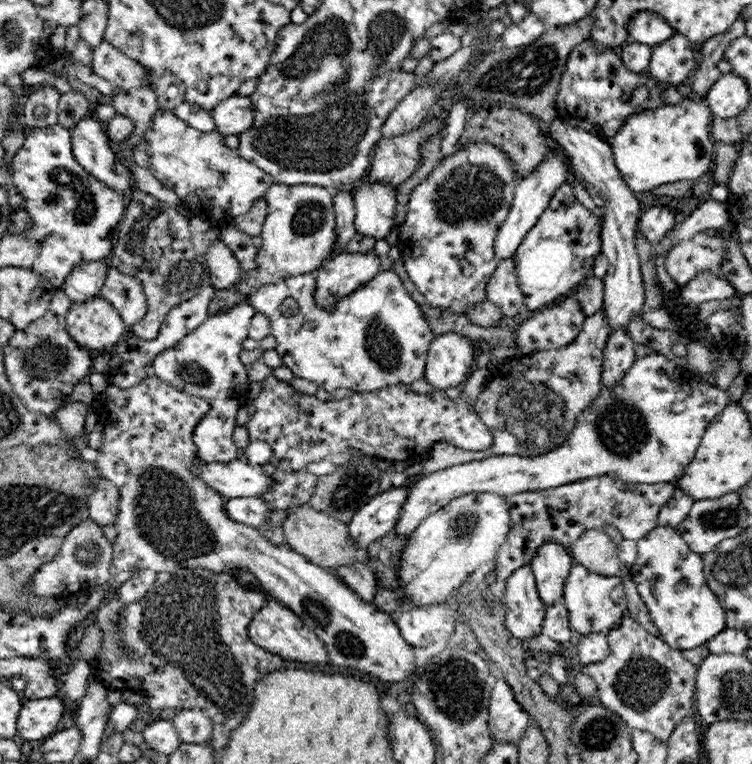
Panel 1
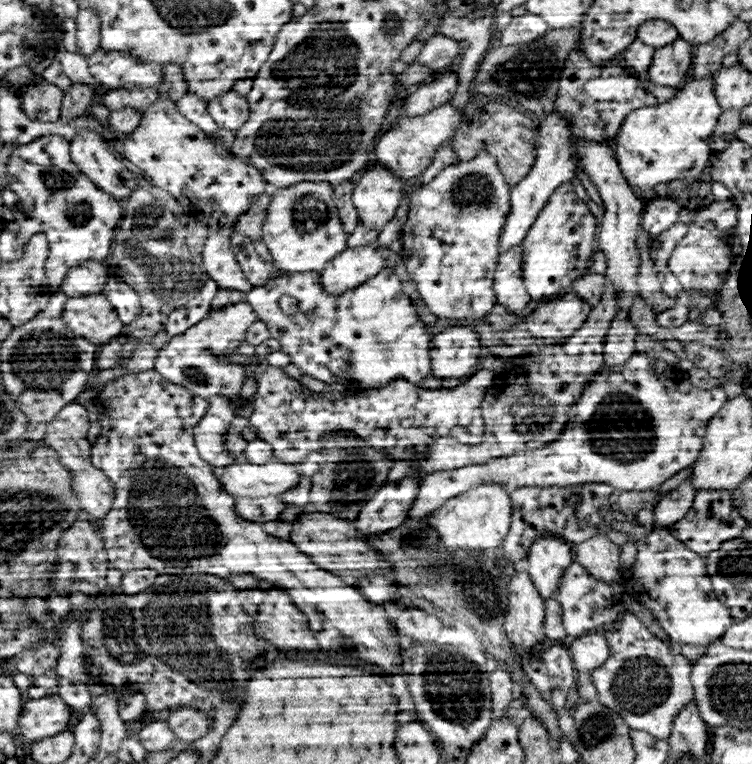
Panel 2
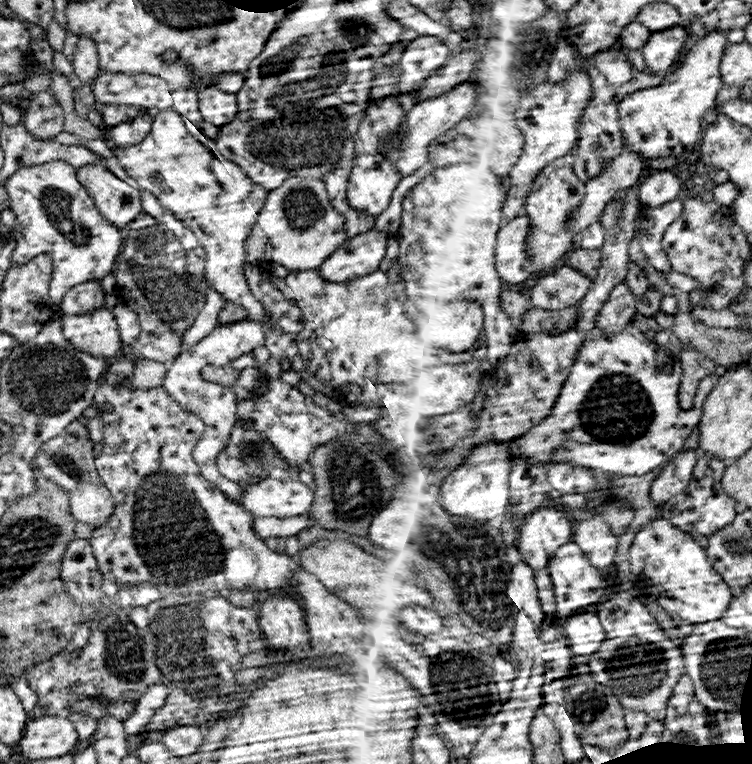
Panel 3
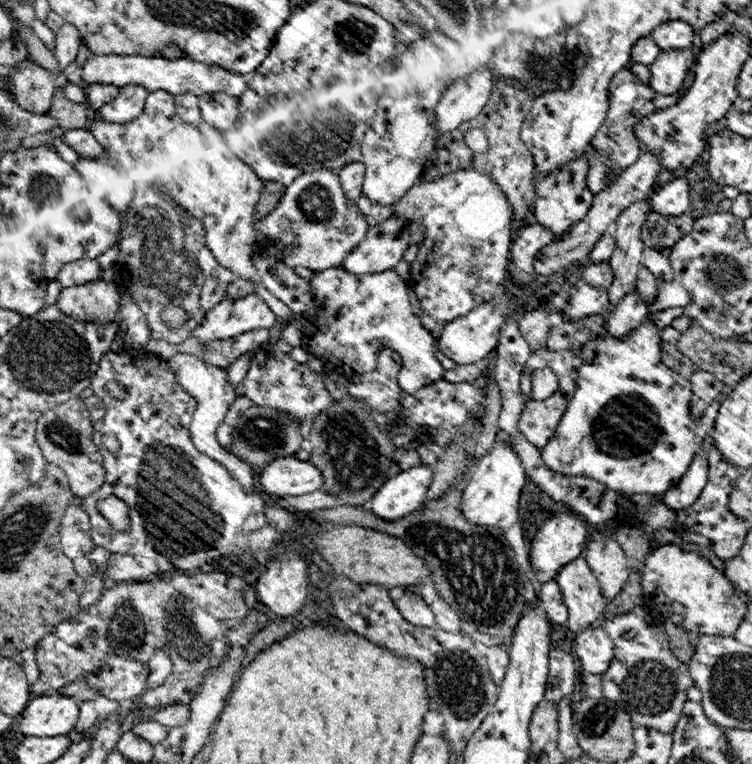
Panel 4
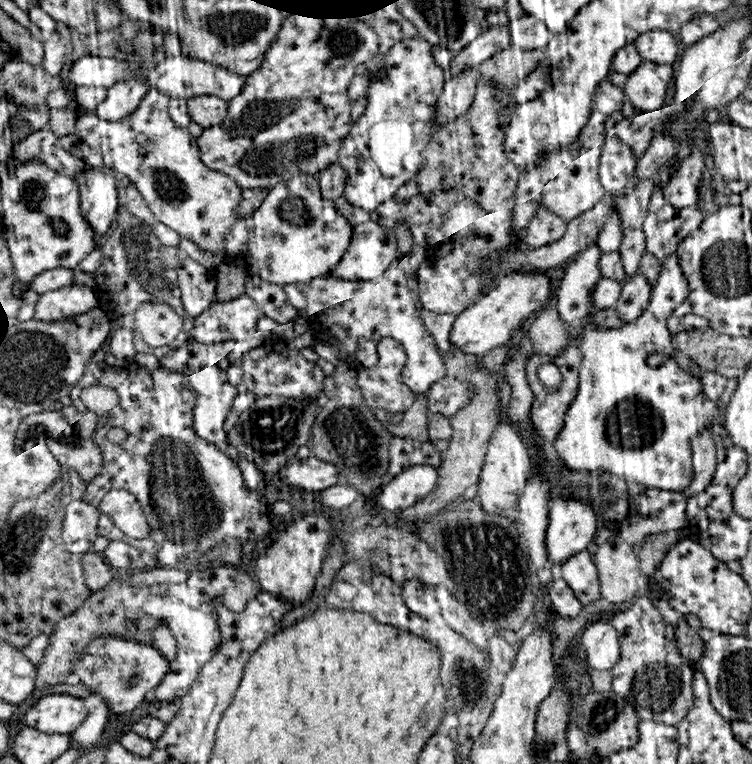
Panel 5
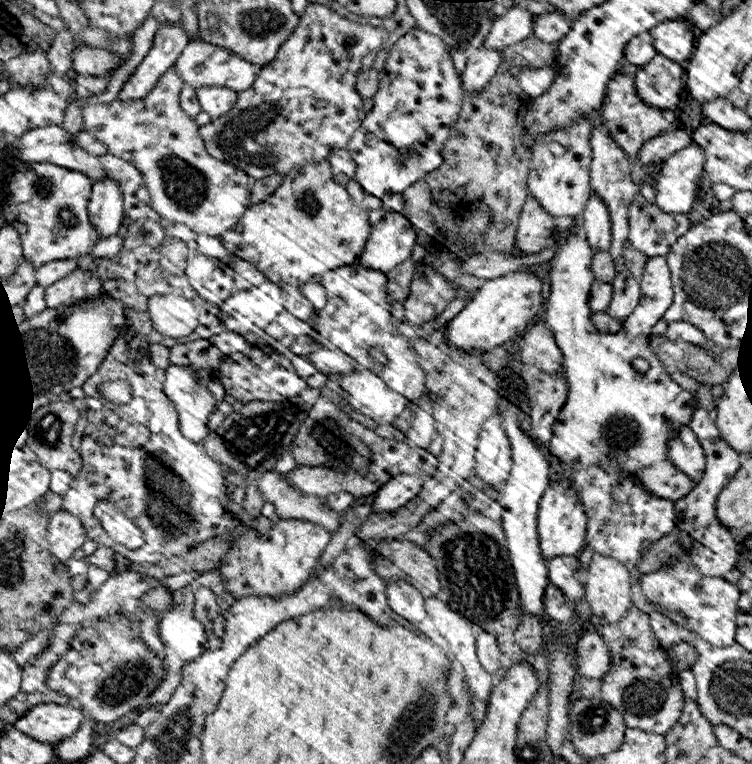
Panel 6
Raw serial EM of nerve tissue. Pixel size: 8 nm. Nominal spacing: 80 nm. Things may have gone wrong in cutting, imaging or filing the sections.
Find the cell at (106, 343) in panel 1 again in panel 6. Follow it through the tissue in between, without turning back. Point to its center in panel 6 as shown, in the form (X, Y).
(82, 285)

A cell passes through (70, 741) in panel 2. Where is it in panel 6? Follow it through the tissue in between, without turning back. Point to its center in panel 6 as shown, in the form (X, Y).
(18, 755)

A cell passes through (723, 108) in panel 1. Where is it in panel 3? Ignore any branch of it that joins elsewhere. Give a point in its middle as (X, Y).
(743, 63)

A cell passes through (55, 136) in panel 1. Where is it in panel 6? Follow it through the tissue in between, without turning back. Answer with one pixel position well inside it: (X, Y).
(48, 205)

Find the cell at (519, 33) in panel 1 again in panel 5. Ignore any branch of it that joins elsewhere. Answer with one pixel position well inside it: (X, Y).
(528, 33)

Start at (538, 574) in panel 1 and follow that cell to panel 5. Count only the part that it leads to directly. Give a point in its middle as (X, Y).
(573, 523)

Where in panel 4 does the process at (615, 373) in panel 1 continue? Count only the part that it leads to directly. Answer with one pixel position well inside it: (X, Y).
(630, 313)

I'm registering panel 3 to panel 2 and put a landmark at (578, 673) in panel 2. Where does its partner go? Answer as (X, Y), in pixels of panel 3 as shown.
(574, 653)

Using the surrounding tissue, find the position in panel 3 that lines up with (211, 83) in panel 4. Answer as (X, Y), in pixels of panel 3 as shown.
(209, 79)

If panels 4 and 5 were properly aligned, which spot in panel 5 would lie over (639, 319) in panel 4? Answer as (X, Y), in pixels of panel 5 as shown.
(646, 315)

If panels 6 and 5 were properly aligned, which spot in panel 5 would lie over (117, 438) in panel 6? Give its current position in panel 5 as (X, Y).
(130, 431)

